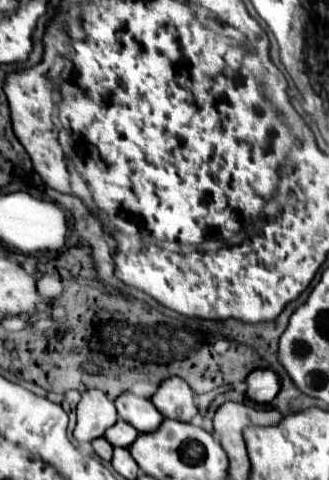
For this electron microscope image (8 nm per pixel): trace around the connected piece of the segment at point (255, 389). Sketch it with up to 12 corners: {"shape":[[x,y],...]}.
{"shape":[[270,368],[248,374],[248,398],[270,404],[280,388]]}

